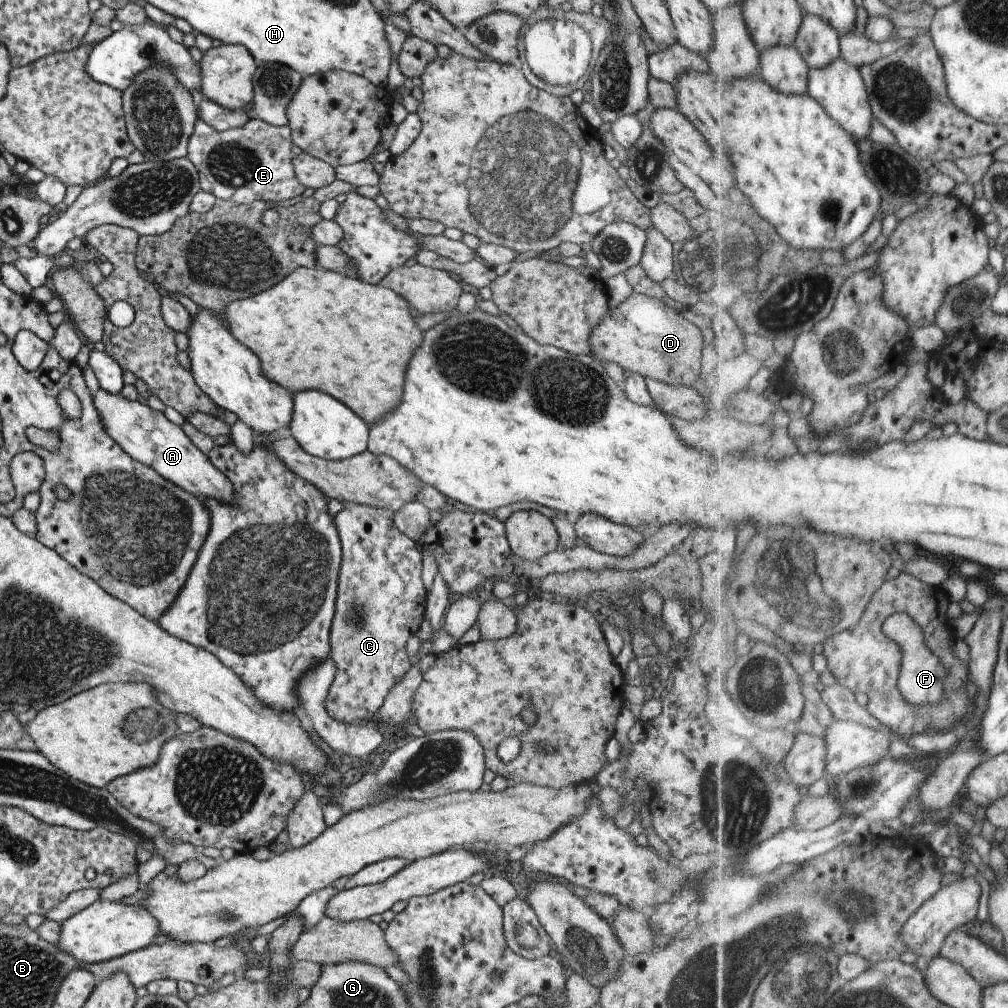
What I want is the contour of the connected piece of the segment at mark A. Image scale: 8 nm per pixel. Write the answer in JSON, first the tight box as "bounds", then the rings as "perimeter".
{"bounds":[92,389,235,504],"perimeter":[[[103,389],[95,392],[92,401],[107,436],[133,460],[152,468],[166,481],[179,486],[201,502],[205,498],[221,500],[223,504],[235,500],[235,492],[227,477],[211,466],[206,454],[195,448],[181,427],[168,421],[161,411],[149,408],[145,401],[125,400],[120,393],[111,394]]]}

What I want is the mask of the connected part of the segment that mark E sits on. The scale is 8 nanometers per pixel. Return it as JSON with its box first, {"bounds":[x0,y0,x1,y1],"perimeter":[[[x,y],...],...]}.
{"bounds":[186,117,304,206],"perimeter":[[[197,117],[187,143],[186,158],[195,166],[199,188],[216,200],[238,205],[265,201],[276,206],[277,202],[299,196],[304,190],[291,166],[291,143],[288,125],[273,126],[249,119],[241,128],[217,131]]]}

